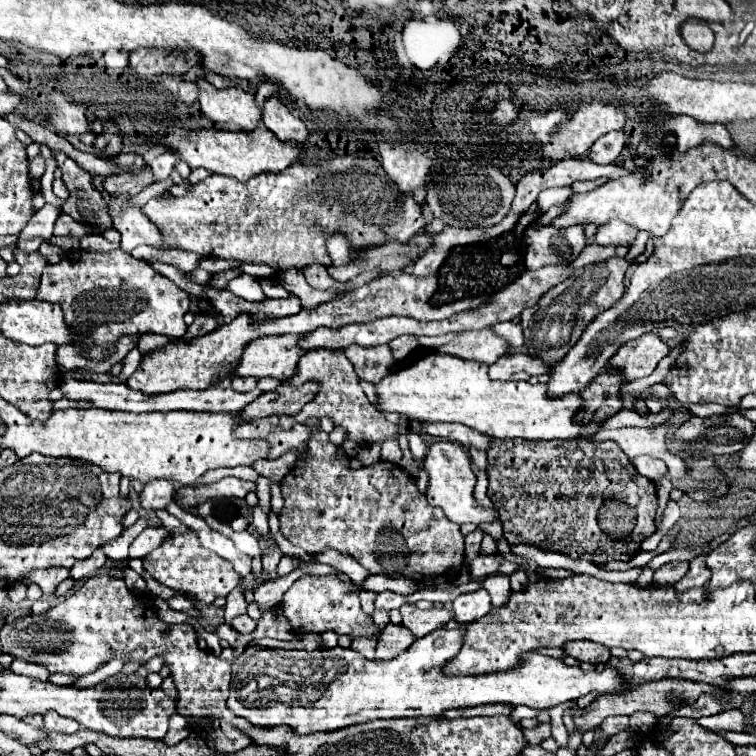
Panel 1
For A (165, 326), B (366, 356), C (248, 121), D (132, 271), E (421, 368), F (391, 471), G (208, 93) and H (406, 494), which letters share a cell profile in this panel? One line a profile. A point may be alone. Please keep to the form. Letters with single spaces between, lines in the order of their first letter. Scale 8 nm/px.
A D
B
C G
E
F H

